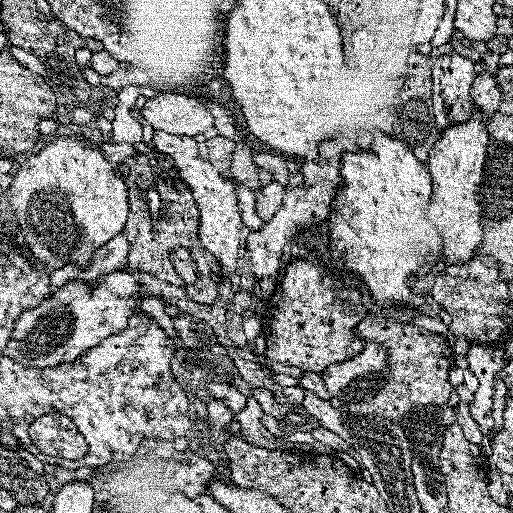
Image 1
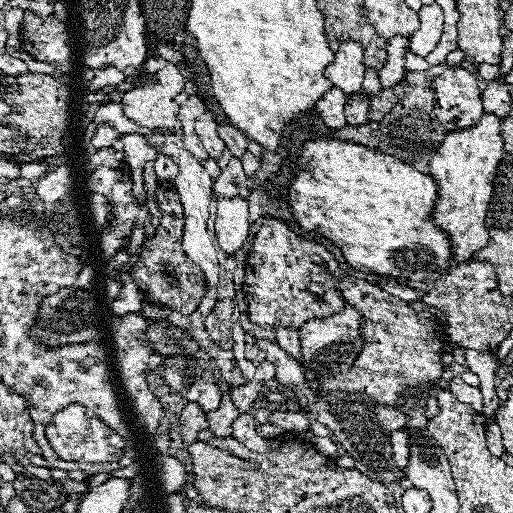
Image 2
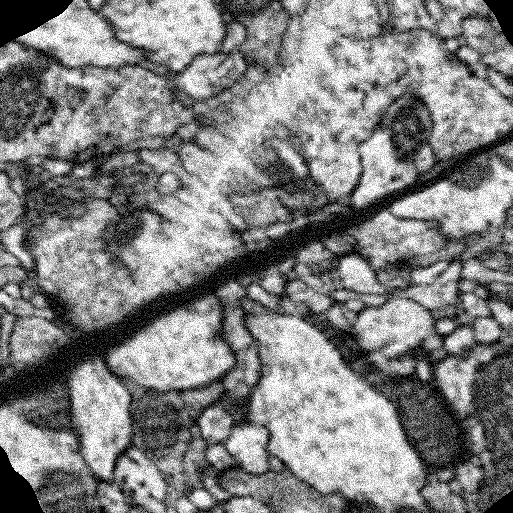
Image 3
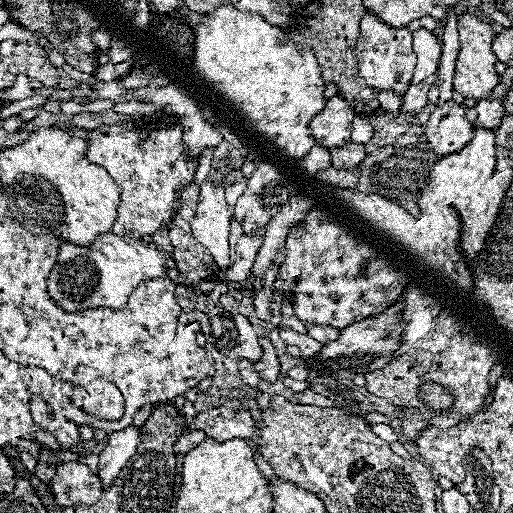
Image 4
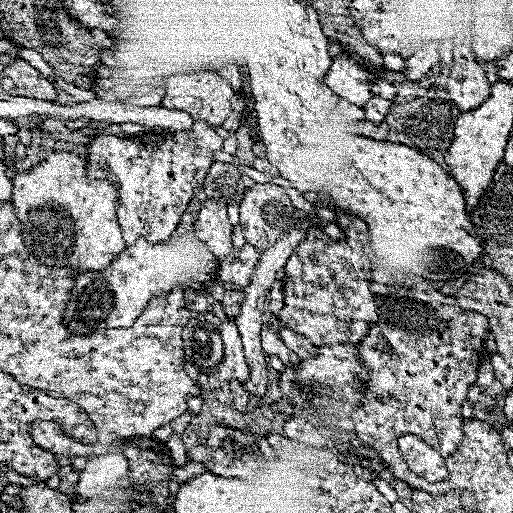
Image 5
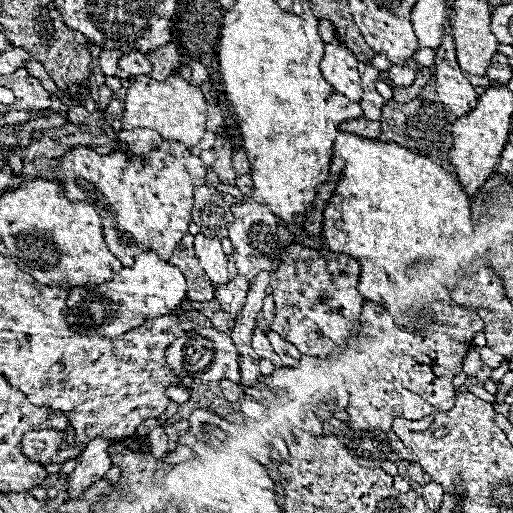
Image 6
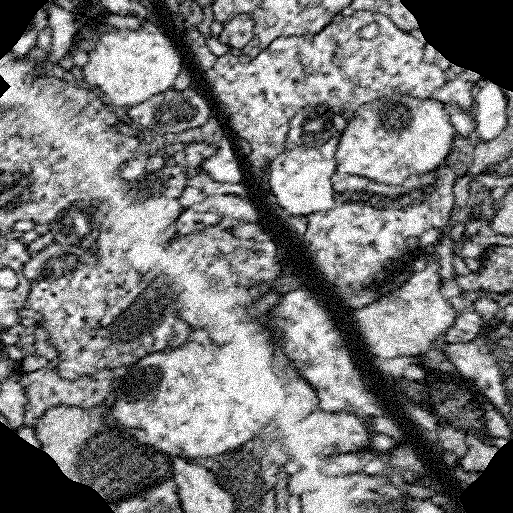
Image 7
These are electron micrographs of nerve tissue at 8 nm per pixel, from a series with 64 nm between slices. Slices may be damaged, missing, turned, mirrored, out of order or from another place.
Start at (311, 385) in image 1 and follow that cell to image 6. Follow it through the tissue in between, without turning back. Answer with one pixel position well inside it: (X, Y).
(290, 355)

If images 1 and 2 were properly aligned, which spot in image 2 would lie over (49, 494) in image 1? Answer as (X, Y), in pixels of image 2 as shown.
(66, 502)

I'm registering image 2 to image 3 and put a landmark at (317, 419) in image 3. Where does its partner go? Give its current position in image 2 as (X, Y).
(272, 48)

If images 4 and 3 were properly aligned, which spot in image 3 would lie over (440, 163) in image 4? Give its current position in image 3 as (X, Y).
(127, 446)

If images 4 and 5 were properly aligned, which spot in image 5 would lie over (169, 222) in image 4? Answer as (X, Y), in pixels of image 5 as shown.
(171, 227)

